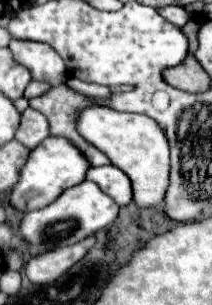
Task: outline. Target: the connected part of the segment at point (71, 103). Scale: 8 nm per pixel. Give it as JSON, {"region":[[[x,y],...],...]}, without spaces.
{"region":[[[50,88],[46,94],[36,96],[30,102],[30,108],[42,112],[48,118],[50,124],[50,134],[52,136],[62,136],[70,140],[80,152],[88,159],[93,167],[110,164],[107,156],[90,146],[78,132],[74,124],[74,112],[76,108],[84,106],[88,100],[80,92],[74,92],[72,88]]]}

